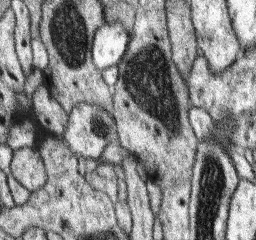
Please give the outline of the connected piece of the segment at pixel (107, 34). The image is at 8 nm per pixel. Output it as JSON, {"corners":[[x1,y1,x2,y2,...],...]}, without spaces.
{"corners":[[105,22,95,33,92,42,92,61,103,71,118,65,128,49,130,36,120,22]]}

